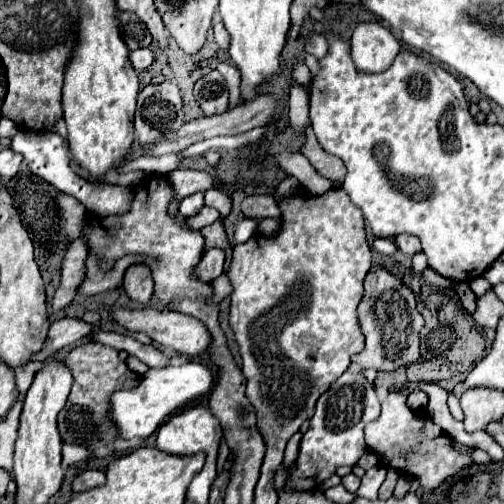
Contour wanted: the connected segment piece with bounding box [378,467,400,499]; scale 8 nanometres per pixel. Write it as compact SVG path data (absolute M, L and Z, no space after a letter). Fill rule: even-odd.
M388 467L386 481L382 483L382 487L380 487L380 493L378 493L378 495L380 495L380 499L390 499L390 497L392 497L392 491L394 491L394 487L396 487L398 475L400 475L400 471L396 471L396 469Z

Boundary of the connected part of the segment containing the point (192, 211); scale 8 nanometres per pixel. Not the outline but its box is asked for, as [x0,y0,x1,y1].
[180,193,204,217]

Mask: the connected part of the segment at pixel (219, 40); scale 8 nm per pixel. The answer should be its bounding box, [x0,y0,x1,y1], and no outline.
[212,23,230,51]

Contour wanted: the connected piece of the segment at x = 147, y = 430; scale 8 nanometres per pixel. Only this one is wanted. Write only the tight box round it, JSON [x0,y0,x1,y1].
[112,361,214,439]

